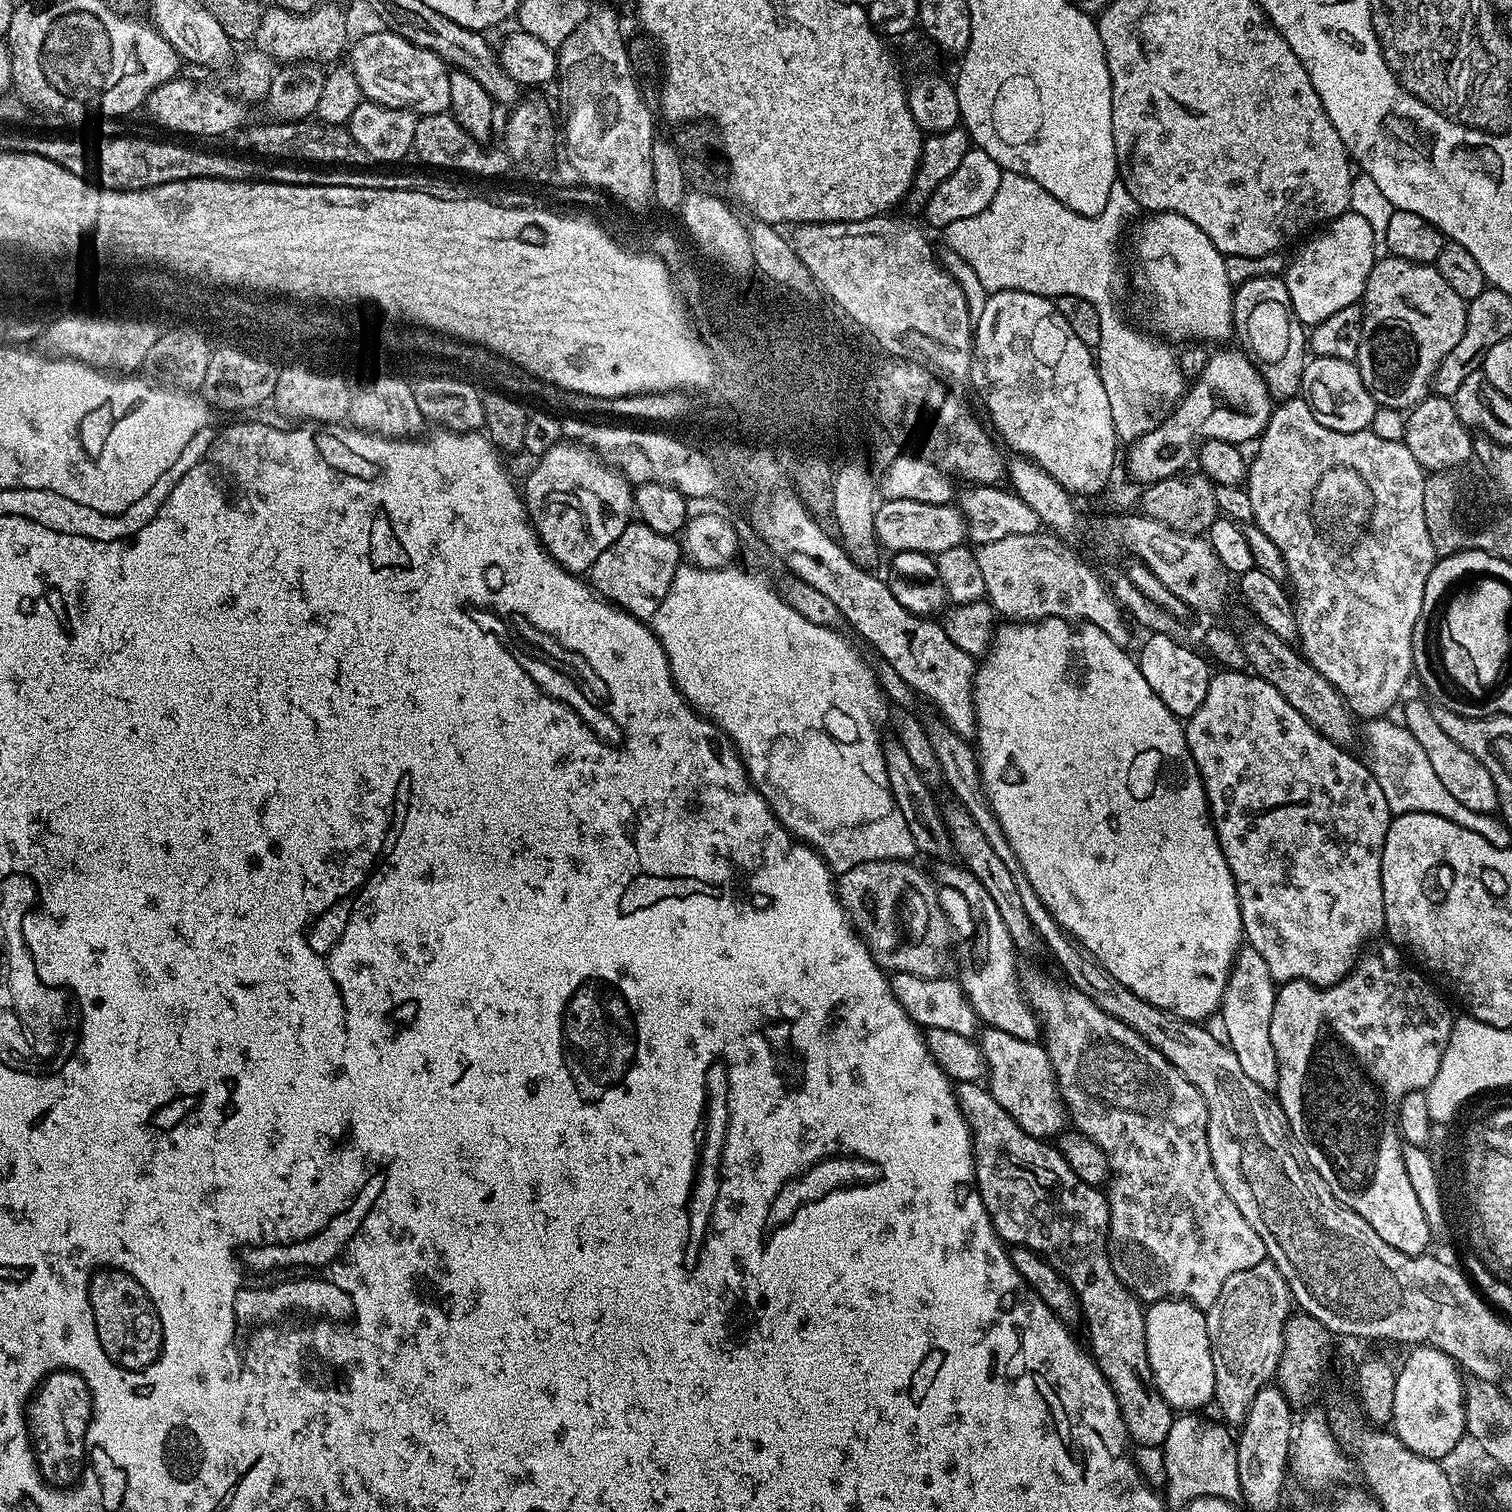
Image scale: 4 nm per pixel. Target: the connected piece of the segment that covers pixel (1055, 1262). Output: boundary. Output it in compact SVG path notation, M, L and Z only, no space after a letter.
M959 1082L955 1085L955 1090L958 1106L966 1118L969 1128L972 1130L972 1157L976 1163L976 1189L990 1214L994 1230L999 1234L1005 1245L1028 1248L1031 1252L1037 1252L1039 1256L1044 1257L1044 1261L1072 1288L1072 1293L1076 1296L1076 1302L1080 1306L1082 1325L1084 1324L1085 1330L1088 1331L1087 1347L1090 1349L1092 1359L1095 1360L1098 1367L1102 1370L1110 1390L1114 1390L1114 1394L1118 1398L1118 1410L1122 1410L1122 1418L1126 1422L1129 1441L1136 1446L1163 1446L1169 1443L1172 1435L1174 1410L1168 1405L1166 1398L1162 1398L1162 1394L1156 1389L1156 1383L1150 1370L1150 1358L1146 1354L1146 1322L1144 1321L1146 1308L1142 1301L1120 1281L1118 1274L1114 1274L1114 1266L1108 1253L1110 1210L1108 1209L1107 1195L1099 1187L1082 1182L1082 1178L1078 1178L1078 1174L1074 1174L1074 1170L1070 1170L1066 1158L1062 1158L1062 1154L1055 1146L1026 1134L1026 1130L1022 1130L1022 1126L1018 1126L1018 1122L1014 1122L1014 1118L1010 1113L1002 1110L1002 1106L998 1106L998 1102L994 1102L994 1098L989 1094L987 1087L983 1083Z

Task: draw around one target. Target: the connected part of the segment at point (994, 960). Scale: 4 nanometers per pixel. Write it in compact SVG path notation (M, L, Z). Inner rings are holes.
M940 862L935 867L935 879L943 887L945 884L946 887L953 888L958 895L964 896L973 918L976 919L976 937L972 940L972 956L976 959L976 965L965 974L964 980L962 979L962 987L968 995L970 1006L987 1027L1014 1034L1014 1038L1039 1041L1042 1025L1028 1005L1021 973L1016 973L1018 951L1010 938L1010 930L1006 930L1006 922L1002 922L1002 914L998 914L998 906L994 906L990 894L982 890L982 882L978 882L978 878L971 876L959 863Z

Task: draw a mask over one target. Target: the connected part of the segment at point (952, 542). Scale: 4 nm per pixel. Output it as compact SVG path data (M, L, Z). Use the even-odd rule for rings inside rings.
M884 500L883 503L875 509L876 516L876 537L879 540L879 547L886 550L889 548L889 553L895 554L897 552L927 552L929 554L939 554L946 550L954 550L961 547L965 543L968 536L968 523L964 520L964 516L959 510L959 507L952 504L931 504L930 502L910 502L909 500Z

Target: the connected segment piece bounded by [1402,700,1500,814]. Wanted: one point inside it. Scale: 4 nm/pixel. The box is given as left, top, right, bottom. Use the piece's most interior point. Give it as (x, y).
(1457, 769)

